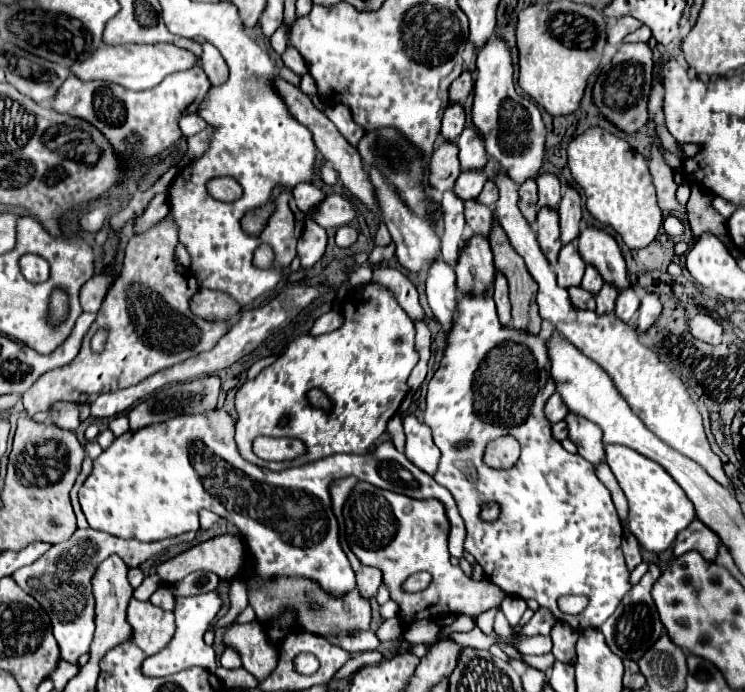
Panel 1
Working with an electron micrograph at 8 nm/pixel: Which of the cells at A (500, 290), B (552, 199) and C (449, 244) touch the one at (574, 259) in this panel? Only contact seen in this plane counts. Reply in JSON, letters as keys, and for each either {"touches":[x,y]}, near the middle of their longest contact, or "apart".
{"A":"apart","B":"apart","C":"apart"}

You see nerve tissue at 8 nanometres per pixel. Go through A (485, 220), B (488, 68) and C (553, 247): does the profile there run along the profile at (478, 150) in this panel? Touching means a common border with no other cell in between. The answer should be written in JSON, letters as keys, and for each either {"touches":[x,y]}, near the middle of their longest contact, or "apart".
{"A":"apart","B":{"touches":[483,143]},"C":"apart"}

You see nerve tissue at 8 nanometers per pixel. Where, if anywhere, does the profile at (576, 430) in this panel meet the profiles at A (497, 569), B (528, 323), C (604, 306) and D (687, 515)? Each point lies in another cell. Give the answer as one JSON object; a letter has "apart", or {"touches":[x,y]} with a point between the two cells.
{"A":{"touches":[586,458]},"B":"apart","C":"apart","D":{"touches":[604,454]}}

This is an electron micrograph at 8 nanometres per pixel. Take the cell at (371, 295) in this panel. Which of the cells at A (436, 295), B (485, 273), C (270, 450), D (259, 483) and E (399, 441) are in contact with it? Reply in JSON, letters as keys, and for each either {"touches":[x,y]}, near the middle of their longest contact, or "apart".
{"A":"apart","B":"apart","C":{"touches":[278,436]},"D":{"touches":[289,466]},"E":{"touches":[389,420]}}

